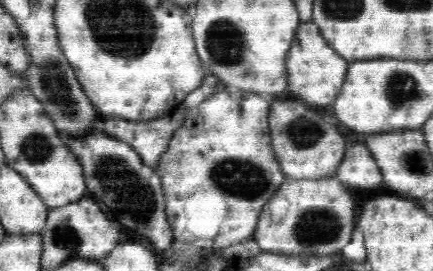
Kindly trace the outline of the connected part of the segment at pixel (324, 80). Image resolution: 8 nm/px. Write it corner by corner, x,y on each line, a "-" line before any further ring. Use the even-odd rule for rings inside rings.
311,20
301,21
286,60
291,97
316,107
326,107
332,104
337,100
344,85
349,63
329,45
328,39
321,34
317,23

